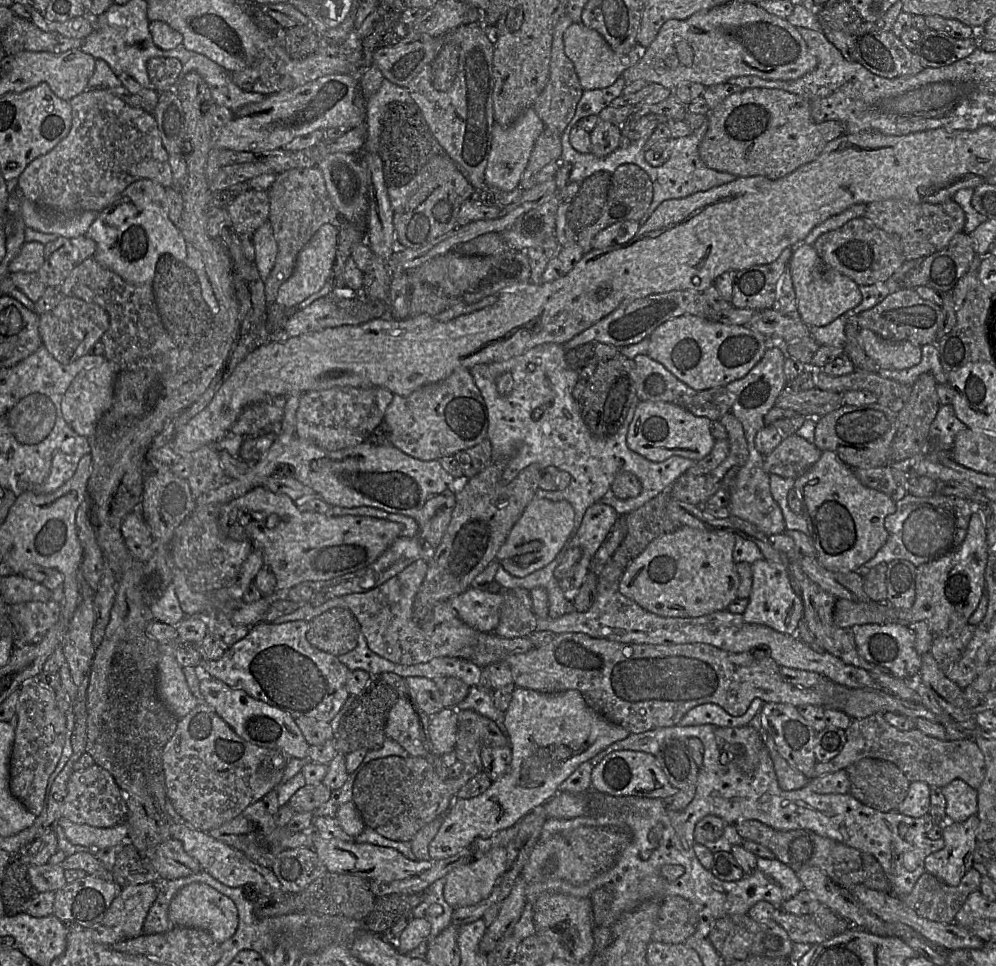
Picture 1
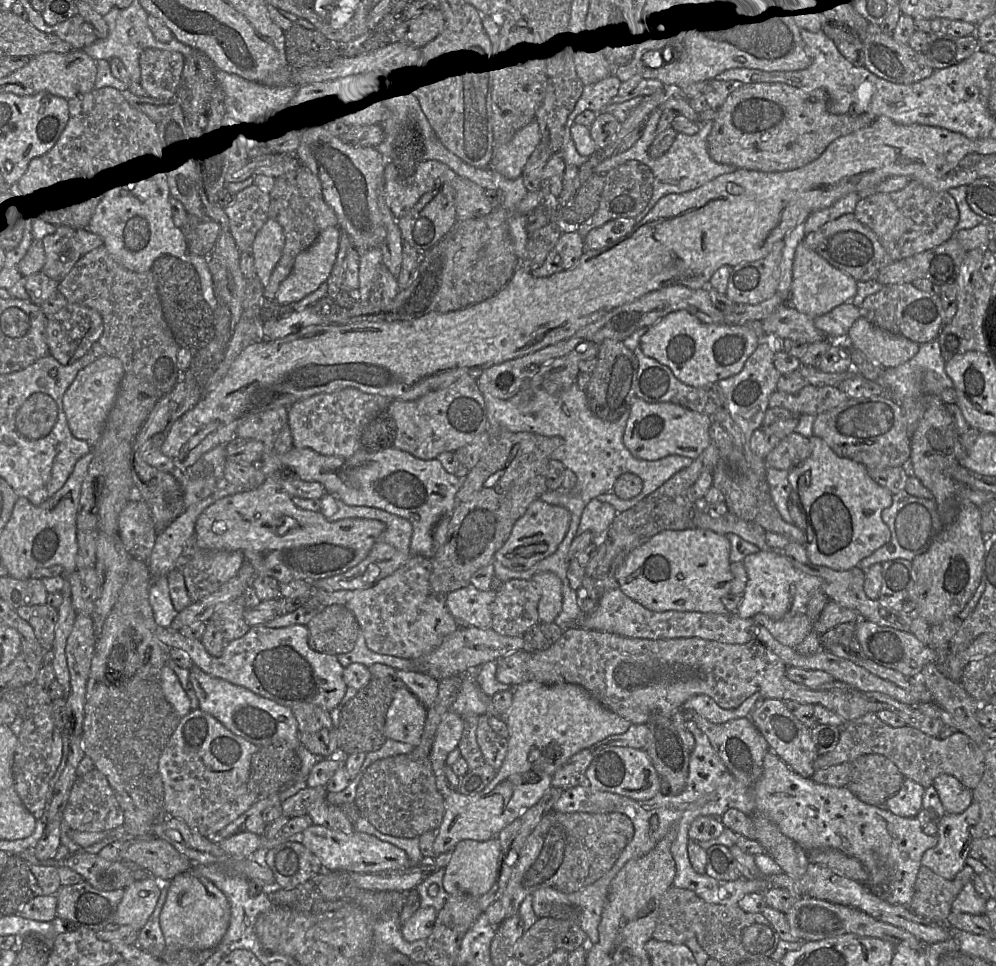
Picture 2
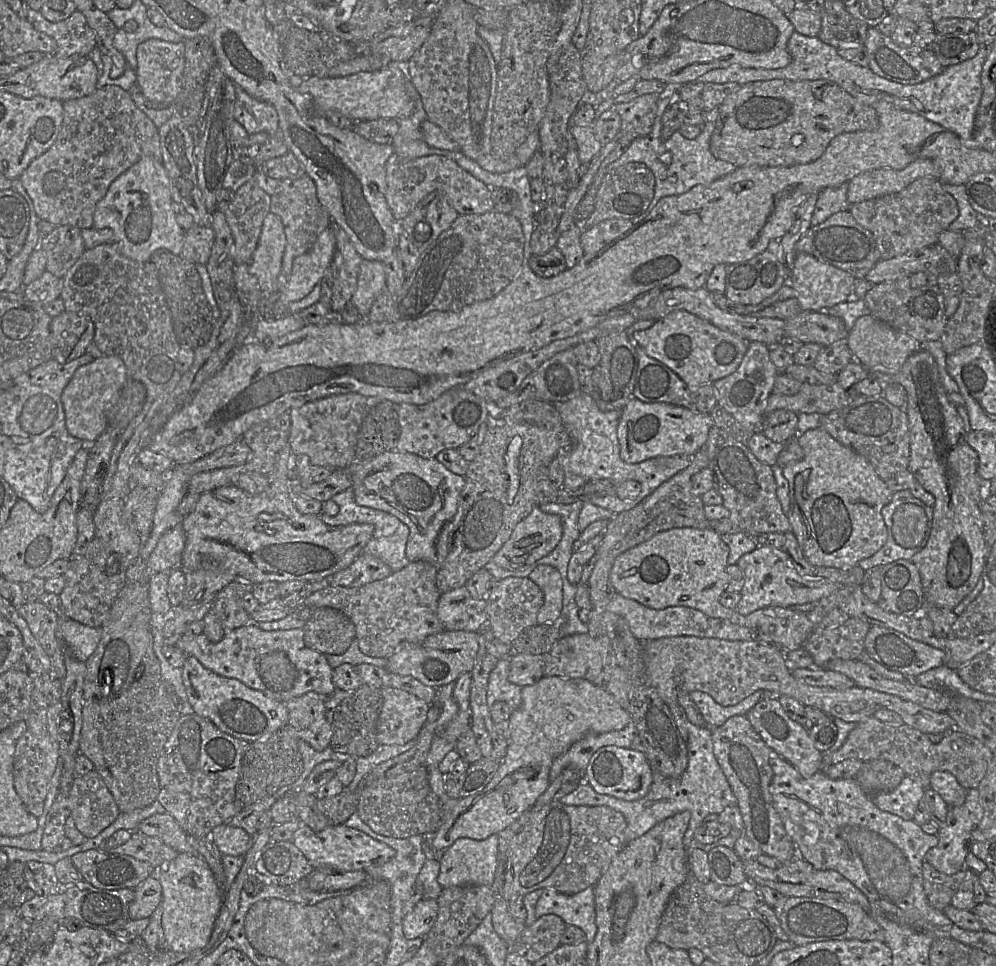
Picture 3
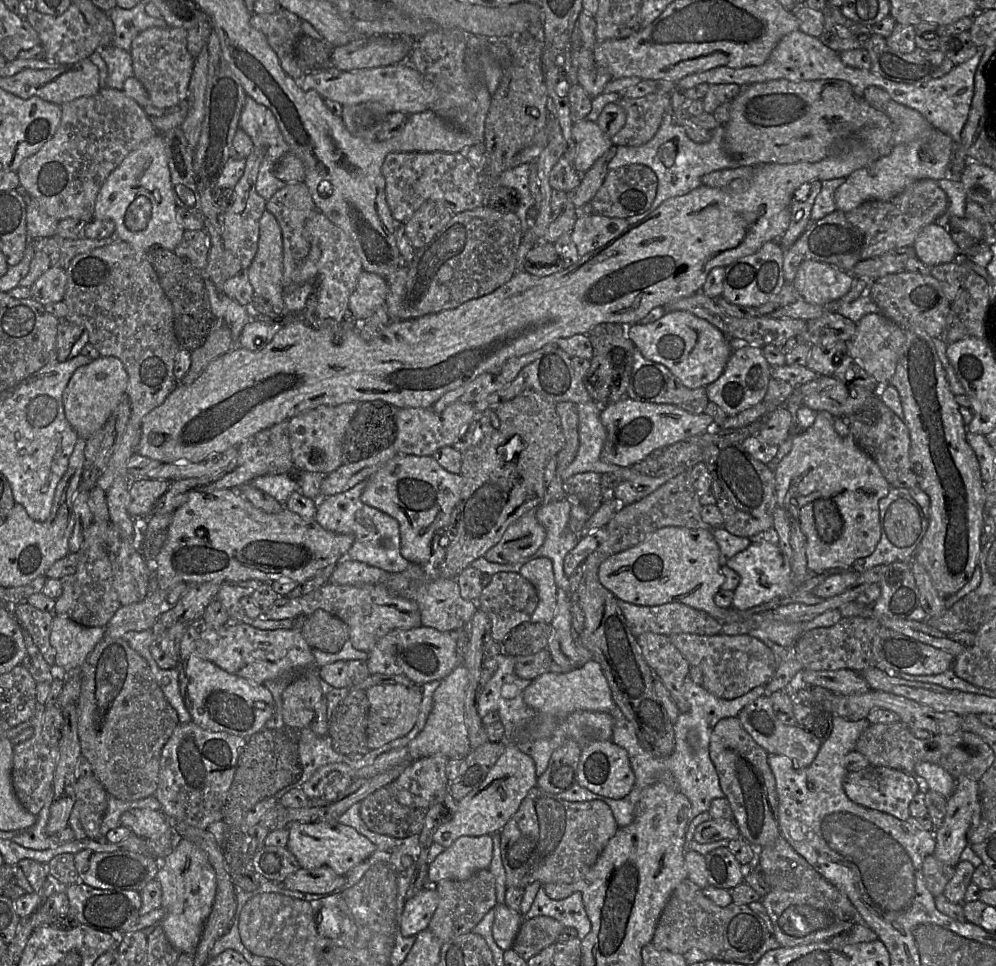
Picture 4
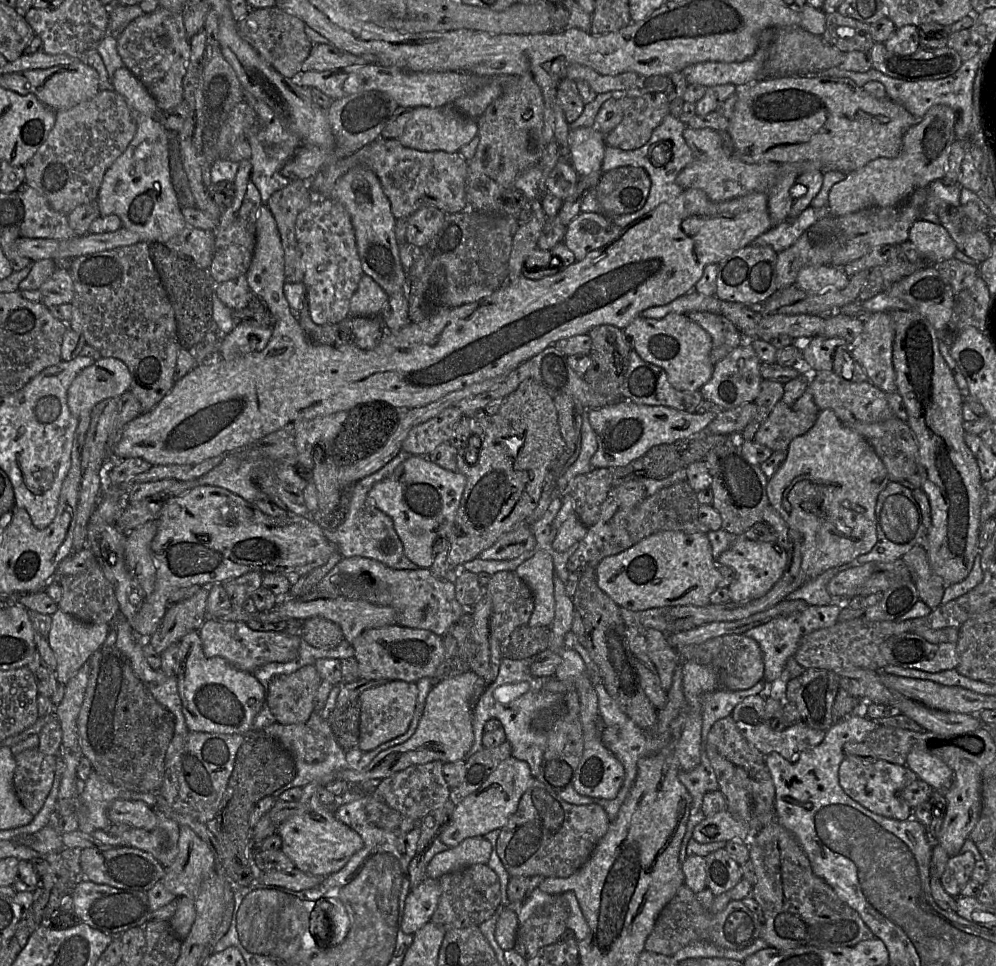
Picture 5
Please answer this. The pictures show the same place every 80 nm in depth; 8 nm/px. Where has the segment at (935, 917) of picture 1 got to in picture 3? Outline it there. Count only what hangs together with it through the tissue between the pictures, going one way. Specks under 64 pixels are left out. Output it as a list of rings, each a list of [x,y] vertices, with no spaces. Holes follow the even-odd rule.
[[[924,861],[922,872],[924,892],[929,904],[943,912],[951,904],[953,895],[963,882],[966,867],[953,875],[946,875]]]

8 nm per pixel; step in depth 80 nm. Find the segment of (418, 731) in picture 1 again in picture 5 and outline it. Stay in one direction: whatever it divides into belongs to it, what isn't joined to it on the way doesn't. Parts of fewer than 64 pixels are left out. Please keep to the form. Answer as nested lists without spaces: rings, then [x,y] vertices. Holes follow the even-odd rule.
[[[389,681],[365,690],[358,696],[360,705],[360,737],[358,749],[367,752],[379,745],[403,735],[412,721],[418,688],[414,682]]]

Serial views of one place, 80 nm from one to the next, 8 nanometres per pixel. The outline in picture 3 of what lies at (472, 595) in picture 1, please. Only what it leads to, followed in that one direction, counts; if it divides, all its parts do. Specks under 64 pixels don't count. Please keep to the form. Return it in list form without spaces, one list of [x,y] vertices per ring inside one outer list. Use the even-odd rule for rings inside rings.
[[[465,586],[441,593],[437,616],[446,631],[477,631],[487,627],[486,599],[473,598]]]

